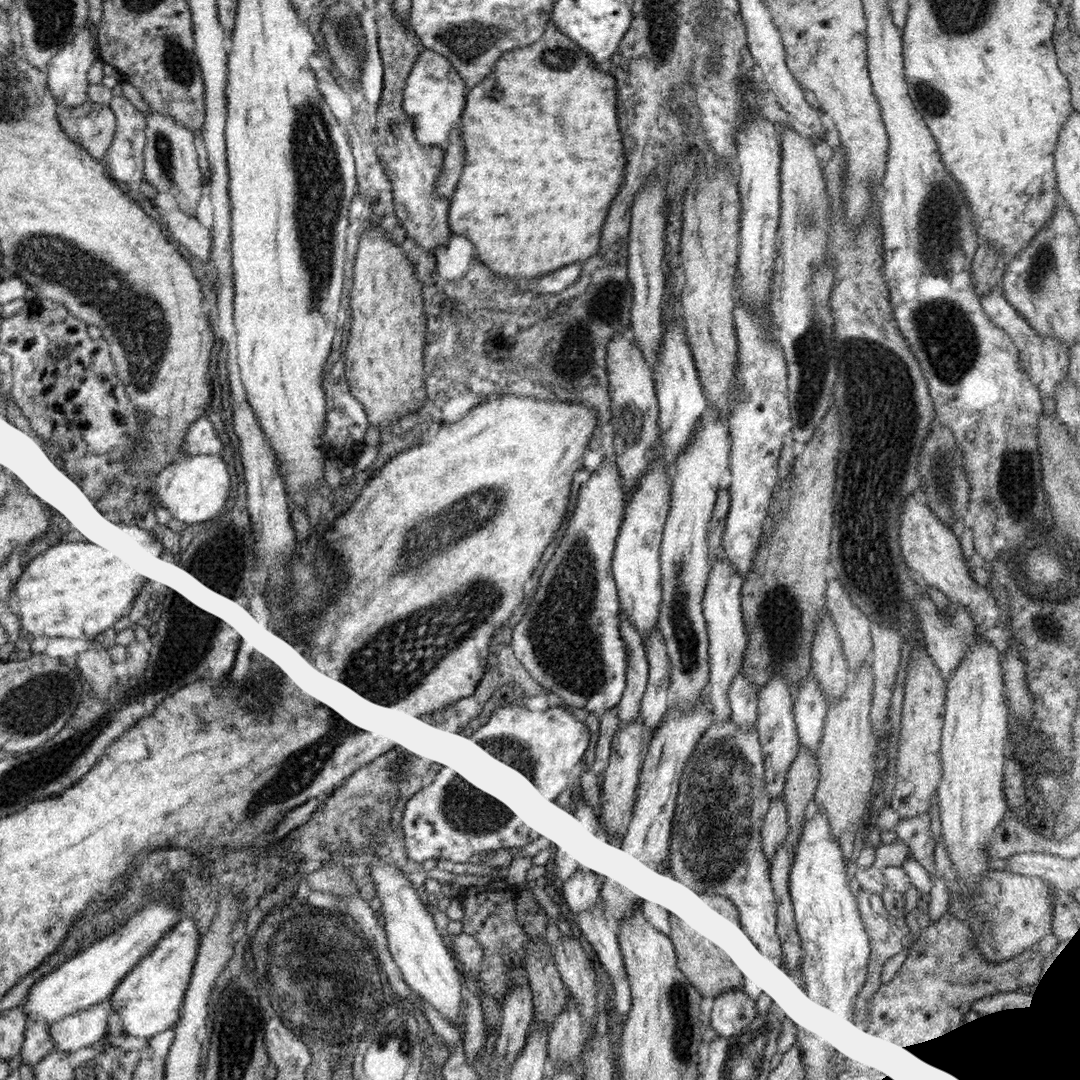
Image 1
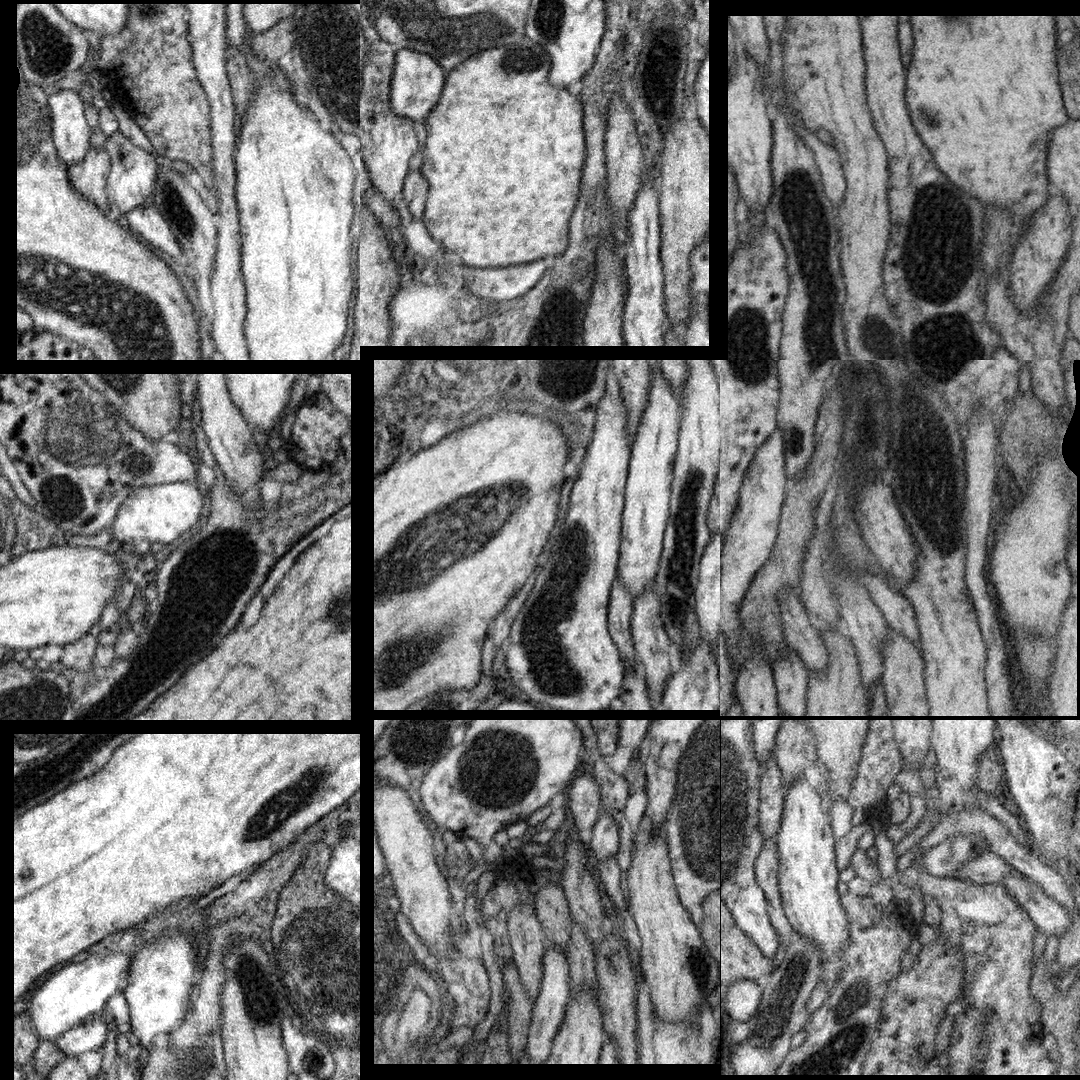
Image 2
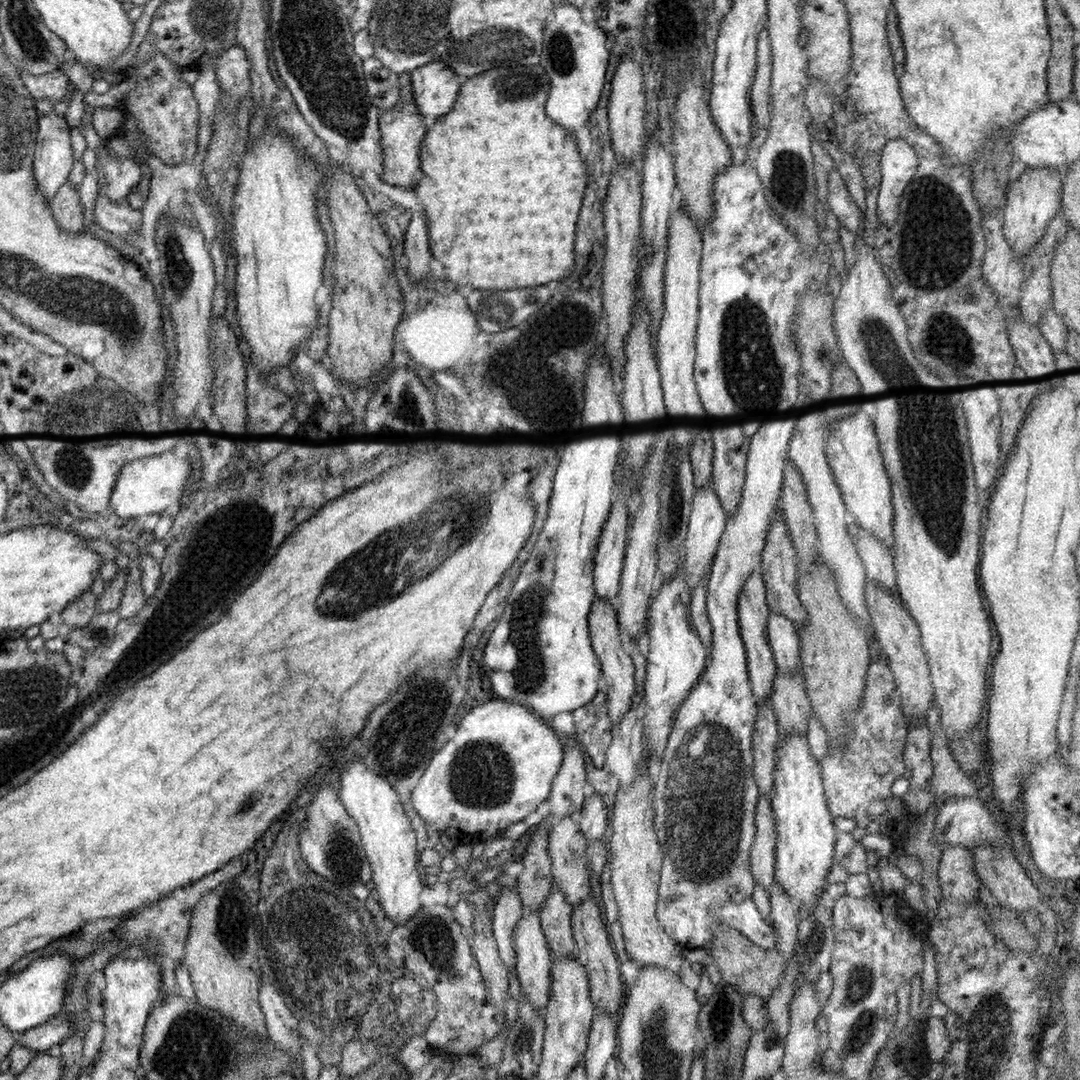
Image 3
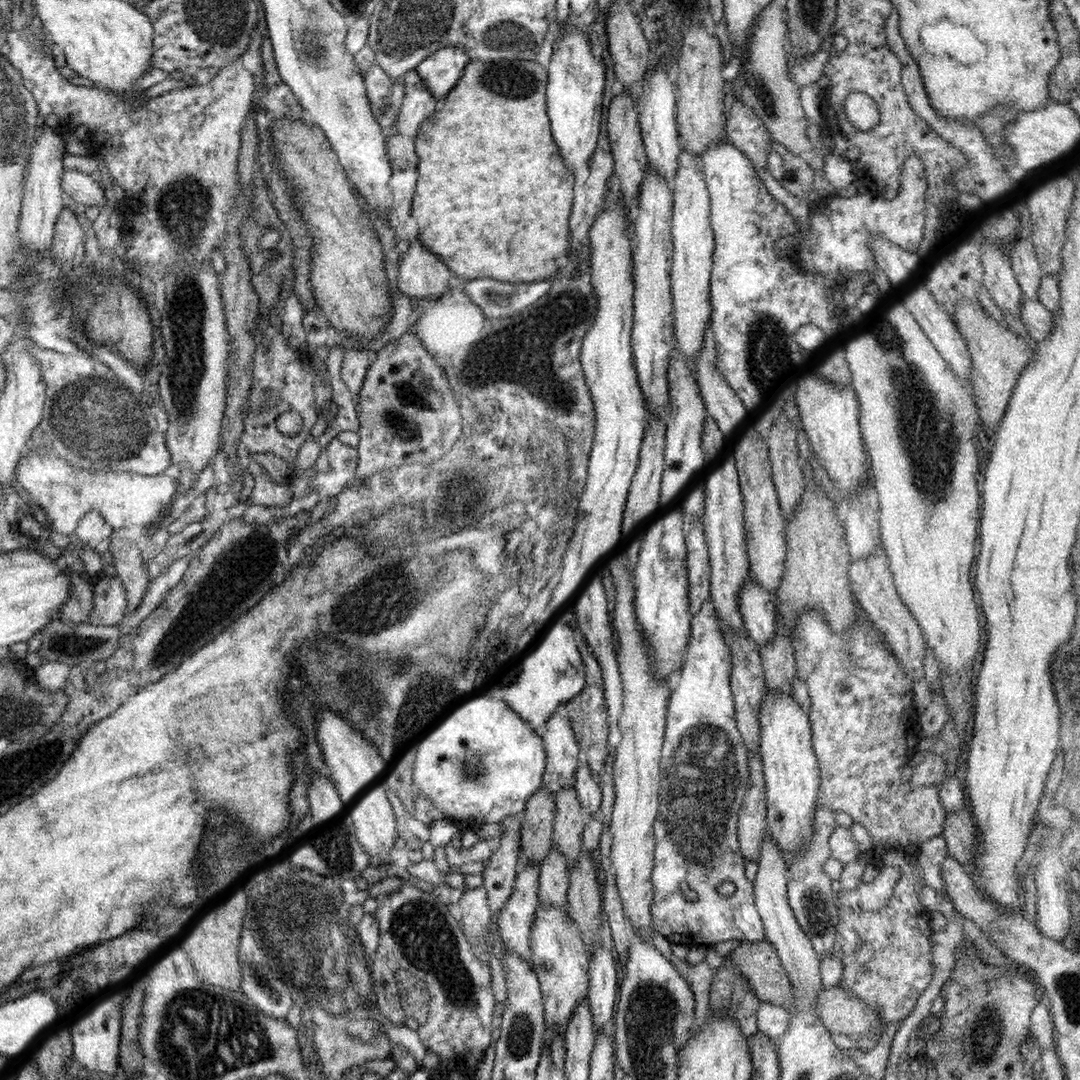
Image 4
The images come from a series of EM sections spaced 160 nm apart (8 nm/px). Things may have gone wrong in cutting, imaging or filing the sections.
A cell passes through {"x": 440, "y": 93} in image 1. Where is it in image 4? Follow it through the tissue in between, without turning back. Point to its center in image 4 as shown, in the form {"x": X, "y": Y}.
{"x": 441, "y": 71}

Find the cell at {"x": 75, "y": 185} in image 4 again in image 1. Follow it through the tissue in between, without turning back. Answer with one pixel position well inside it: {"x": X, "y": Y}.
{"x": 188, "y": 232}

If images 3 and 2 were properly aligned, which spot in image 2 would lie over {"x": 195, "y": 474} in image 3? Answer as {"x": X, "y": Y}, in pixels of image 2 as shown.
{"x": 187, "y": 501}

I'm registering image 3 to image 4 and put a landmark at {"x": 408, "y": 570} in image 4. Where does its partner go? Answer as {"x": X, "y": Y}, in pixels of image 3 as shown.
{"x": 397, "y": 545}

